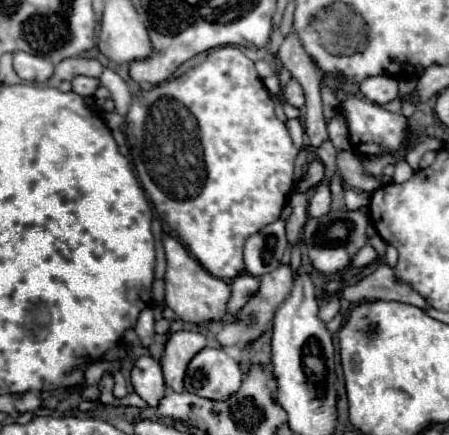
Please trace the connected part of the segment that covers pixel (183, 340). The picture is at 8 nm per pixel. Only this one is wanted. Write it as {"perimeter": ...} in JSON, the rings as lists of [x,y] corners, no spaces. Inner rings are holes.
{"perimeter":[[[180,330],[180,332],[170,334],[160,362],[162,362],[166,384],[174,392],[182,392],[182,378],[184,378],[186,366],[194,358],[196,352],[206,348],[206,344],[208,342],[202,332]]]}

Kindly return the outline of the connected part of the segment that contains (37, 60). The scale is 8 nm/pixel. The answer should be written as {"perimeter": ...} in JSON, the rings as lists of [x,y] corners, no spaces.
{"perimeter":[[[14,52],[14,70],[24,82],[46,82],[54,74],[52,62],[28,52]]]}

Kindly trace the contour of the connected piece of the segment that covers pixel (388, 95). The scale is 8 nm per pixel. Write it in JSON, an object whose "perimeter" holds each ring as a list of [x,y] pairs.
{"perimeter":[[[388,76],[366,78],[360,84],[360,92],[364,94],[366,100],[374,104],[388,104],[398,96],[398,82]]]}

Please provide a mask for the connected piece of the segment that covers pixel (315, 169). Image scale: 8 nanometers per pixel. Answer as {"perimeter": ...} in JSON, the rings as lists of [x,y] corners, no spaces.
{"perimeter":[[[310,160],[308,168],[306,168],[306,174],[304,174],[304,178],[300,180],[298,188],[300,188],[302,192],[306,192],[310,186],[318,186],[318,184],[322,182],[322,178],[324,178],[324,164],[322,164],[320,160]]]}

